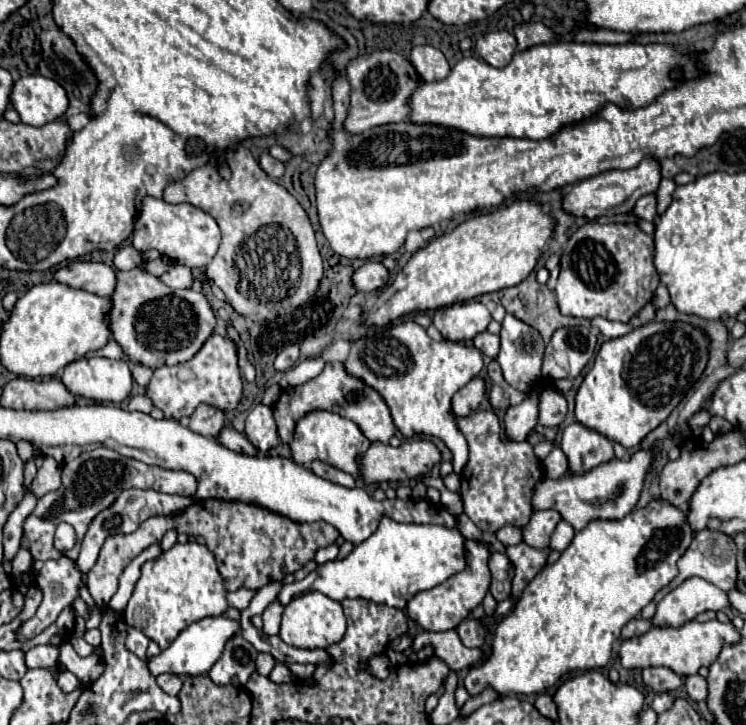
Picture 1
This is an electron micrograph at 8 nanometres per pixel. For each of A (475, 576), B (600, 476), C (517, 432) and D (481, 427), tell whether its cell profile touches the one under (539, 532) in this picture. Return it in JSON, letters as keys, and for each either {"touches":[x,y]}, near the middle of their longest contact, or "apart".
{"A":"apart","B":{"touches":[550,508]},"C":"apart","D":{"touches":[529,519]}}

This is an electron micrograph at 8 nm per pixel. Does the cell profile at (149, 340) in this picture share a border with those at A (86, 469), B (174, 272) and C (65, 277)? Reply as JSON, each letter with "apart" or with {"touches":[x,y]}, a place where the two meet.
{"A":"apart","B":{"touches":[172,288]},"C":{"touches":[115,283]}}

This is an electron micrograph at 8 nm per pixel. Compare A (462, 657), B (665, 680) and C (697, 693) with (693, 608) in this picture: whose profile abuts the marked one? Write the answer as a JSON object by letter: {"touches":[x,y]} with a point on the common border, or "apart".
{"A":"apart","B":"apart","C":"apart"}

